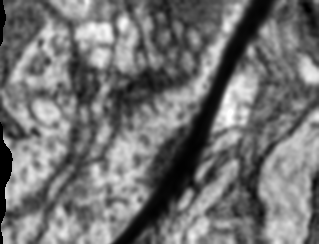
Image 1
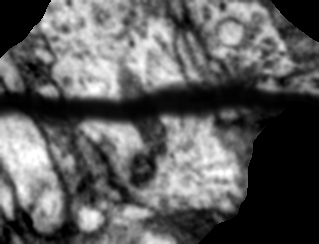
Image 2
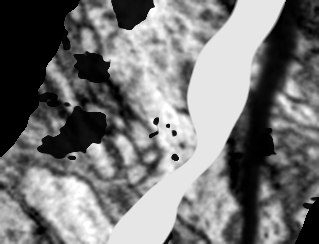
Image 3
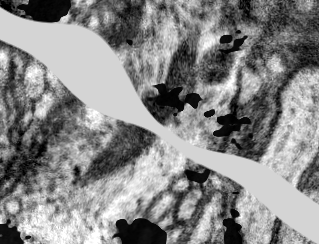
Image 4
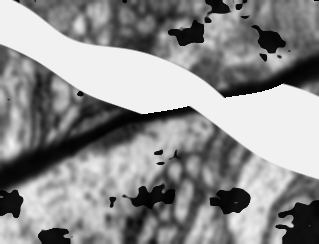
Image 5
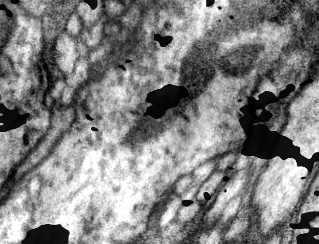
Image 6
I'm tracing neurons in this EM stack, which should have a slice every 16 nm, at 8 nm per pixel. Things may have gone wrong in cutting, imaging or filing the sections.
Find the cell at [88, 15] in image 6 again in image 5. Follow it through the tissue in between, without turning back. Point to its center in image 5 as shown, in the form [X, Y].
[100, 11]

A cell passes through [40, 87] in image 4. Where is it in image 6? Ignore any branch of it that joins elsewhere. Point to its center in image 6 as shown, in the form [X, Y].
[65, 53]

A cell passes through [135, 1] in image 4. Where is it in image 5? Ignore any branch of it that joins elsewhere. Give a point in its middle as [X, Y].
[148, 24]

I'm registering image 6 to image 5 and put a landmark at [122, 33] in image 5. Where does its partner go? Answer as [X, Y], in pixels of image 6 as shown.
[110, 30]

